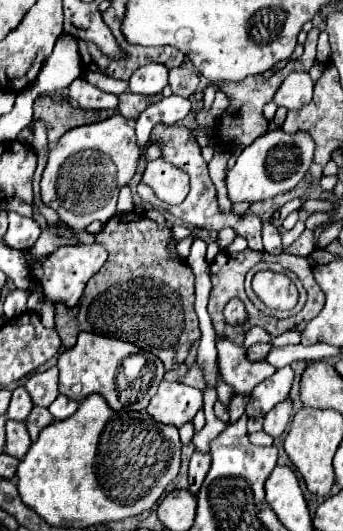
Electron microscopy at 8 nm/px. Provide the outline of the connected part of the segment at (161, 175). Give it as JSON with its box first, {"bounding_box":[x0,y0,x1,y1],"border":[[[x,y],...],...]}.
{"bounding_box":[141,158,189,204],"border":[[[161,158],[147,164],[141,182],[151,186],[157,198],[165,204],[181,204],[189,192],[189,176]]]}

